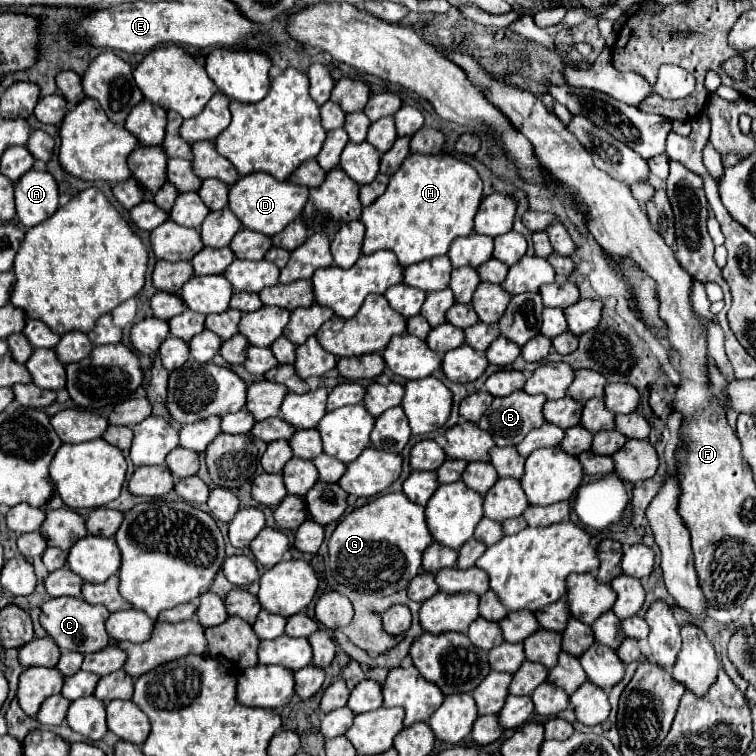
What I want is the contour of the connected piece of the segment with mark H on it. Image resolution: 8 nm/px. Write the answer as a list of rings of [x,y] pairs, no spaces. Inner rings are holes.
[[[447,153],[441,155],[409,155],[399,171],[389,179],[389,185],[381,197],[375,199],[369,207],[363,207],[361,223],[365,225],[365,241],[363,253],[375,253],[381,249],[389,249],[397,255],[401,267],[409,267],[413,263],[445,255],[453,239],[473,233],[473,217],[477,213],[479,201],[483,195],[483,183],[477,171],[455,159]]]

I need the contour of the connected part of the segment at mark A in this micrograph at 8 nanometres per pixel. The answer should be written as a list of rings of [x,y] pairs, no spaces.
[[[27,171],[15,181],[17,219],[25,227],[35,227],[57,211],[57,183],[47,171]]]

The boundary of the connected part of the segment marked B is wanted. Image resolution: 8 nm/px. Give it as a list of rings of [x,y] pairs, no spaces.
[[[515,391],[507,397],[493,399],[491,407],[479,419],[479,427],[489,431],[495,443],[521,443],[521,439],[535,427],[545,423],[543,419],[543,395],[527,395]]]

